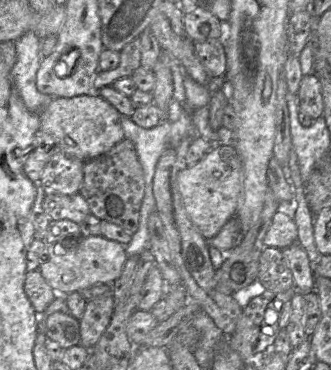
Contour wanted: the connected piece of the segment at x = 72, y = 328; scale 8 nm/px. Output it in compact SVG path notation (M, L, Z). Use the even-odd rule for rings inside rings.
M54 312L45 317L46 335L64 349L80 345L80 320L64 312Z

